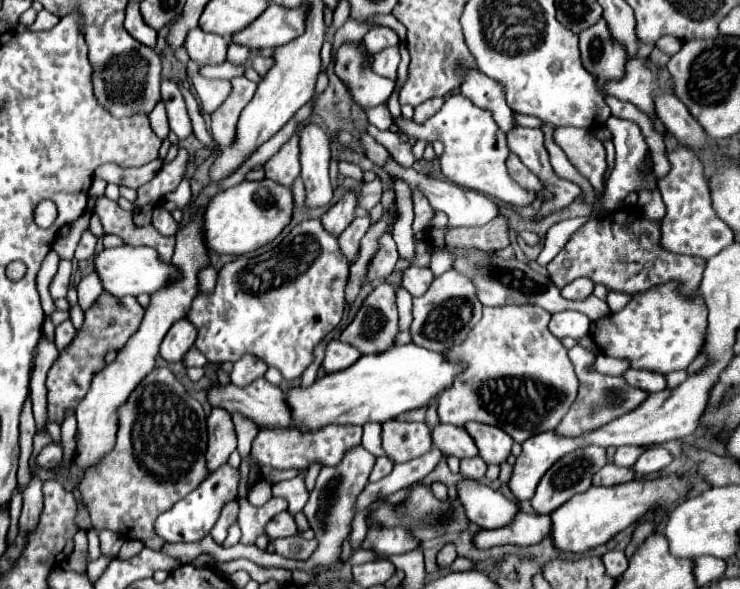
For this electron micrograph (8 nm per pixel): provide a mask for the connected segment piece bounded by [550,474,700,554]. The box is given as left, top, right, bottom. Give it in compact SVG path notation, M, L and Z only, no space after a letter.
M698 474L690 478L680 476L680 478L658 478L658 480L632 480L626 484L608 486L608 488L590 486L586 492L572 496L560 508L550 512L550 520L552 520L550 540L562 552L584 554L596 546L606 544L620 530L628 528L632 522L644 516L644 512L648 512L652 506L674 502L694 482L700 482Z

